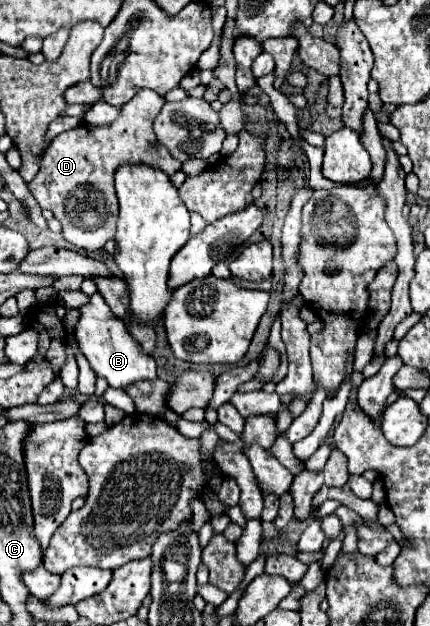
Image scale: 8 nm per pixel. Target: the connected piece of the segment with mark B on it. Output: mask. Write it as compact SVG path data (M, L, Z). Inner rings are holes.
M95 292L91 296L91 302L79 310L81 310L81 318L73 332L77 336L83 356L89 360L89 364L97 376L103 376L109 382L109 386L121 388L121 390L133 386L139 380L157 378L155 360L139 350L139 344L129 336L125 322L115 318L115 314L109 310L109 306L105 304L105 300L99 292Z

